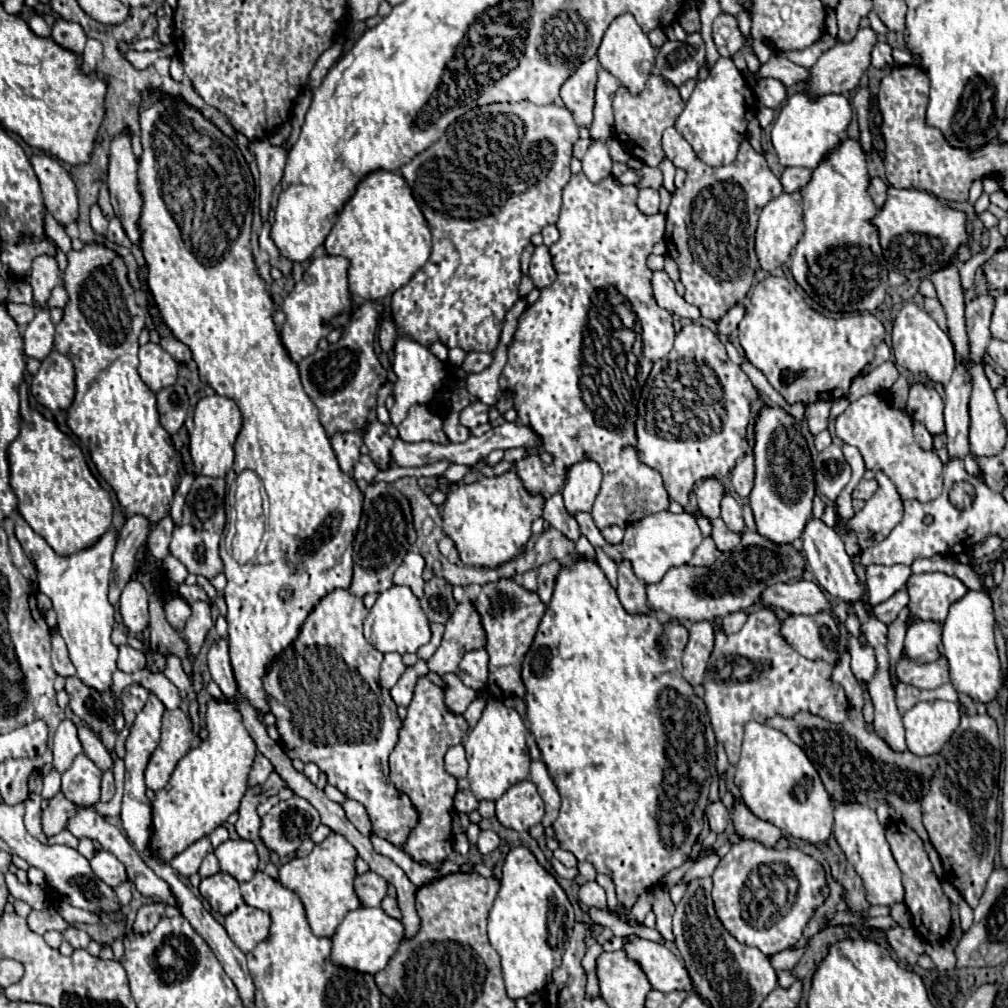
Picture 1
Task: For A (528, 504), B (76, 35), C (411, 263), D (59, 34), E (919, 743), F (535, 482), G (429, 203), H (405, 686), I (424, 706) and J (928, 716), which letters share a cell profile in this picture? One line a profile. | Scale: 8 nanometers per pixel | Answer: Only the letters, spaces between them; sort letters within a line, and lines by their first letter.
A
B D
C
E J
F
G
H
I

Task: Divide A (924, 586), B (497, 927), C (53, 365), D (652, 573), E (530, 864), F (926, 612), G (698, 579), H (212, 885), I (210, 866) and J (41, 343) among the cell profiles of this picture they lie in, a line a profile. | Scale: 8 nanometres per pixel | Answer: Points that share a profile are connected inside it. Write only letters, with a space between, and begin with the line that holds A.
A F
B E
C
D
G
H
I
J

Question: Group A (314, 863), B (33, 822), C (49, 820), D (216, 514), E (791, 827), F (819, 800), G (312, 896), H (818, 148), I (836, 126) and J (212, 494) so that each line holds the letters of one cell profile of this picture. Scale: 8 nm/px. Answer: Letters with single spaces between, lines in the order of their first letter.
A G
B
C
D J
E F
H I

